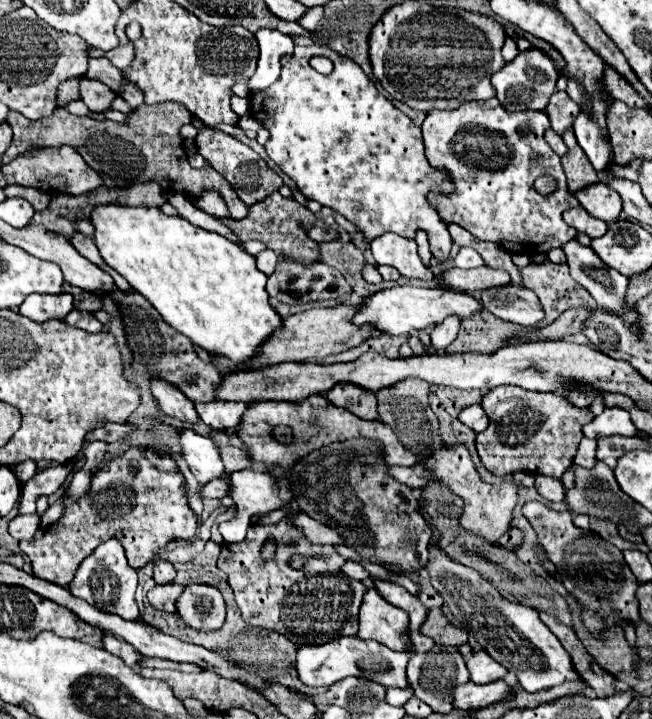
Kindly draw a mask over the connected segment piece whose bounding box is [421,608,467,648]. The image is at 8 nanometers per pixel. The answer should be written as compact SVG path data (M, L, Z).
M431 608L429 610L429 618L421 626L421 632L425 636L433 638L437 642L437 646L447 644L447 646L457 648L457 646L461 646L461 644L467 642L467 632L461 630L461 628L457 628L457 626L453 626L439 608Z

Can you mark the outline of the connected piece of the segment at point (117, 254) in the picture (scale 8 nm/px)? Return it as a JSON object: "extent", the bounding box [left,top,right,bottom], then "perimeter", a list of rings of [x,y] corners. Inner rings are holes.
{"extent":[91,204,281,364],"perimeter":[[[99,204],[91,212],[91,222],[95,226],[93,240],[105,264],[119,272],[135,292],[143,294],[167,324],[211,354],[223,354],[237,364],[249,362],[259,346],[281,326],[281,316],[271,308],[265,290],[267,276],[257,270],[251,254],[227,238],[197,228],[181,216],[167,216],[159,208],[149,206]]]}

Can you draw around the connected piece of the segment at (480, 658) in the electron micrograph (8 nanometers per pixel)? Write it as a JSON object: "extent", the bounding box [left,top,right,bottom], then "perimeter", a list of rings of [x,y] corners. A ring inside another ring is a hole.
{"extent":[467,650,507,684],"perimeter":[[[485,650],[471,654],[467,658],[467,668],[475,684],[487,684],[493,680],[501,680],[507,674],[505,668],[501,668],[501,664],[497,664]]]}

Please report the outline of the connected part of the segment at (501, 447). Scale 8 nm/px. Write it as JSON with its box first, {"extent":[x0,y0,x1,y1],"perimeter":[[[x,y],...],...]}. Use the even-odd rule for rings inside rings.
{"extent":[477,386,593,478],"perimeter":[[[497,386],[489,390],[481,406],[491,422],[485,432],[477,434],[477,452],[483,466],[497,476],[531,472],[561,478],[573,464],[573,454],[579,446],[579,424],[587,424],[593,418],[589,408],[577,408],[567,398],[525,392],[519,386]]]}

